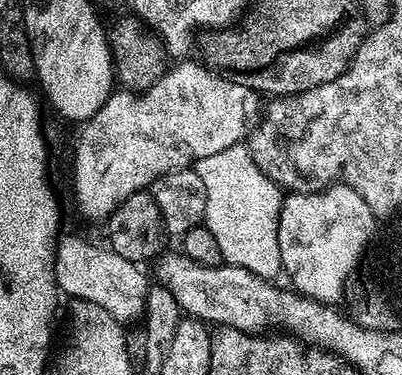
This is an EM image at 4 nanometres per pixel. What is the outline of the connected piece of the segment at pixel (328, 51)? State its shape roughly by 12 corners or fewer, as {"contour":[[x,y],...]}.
{"contour":[[338,24],[322,41],[251,65],[238,84],[281,98],[334,80],[368,32]]}

